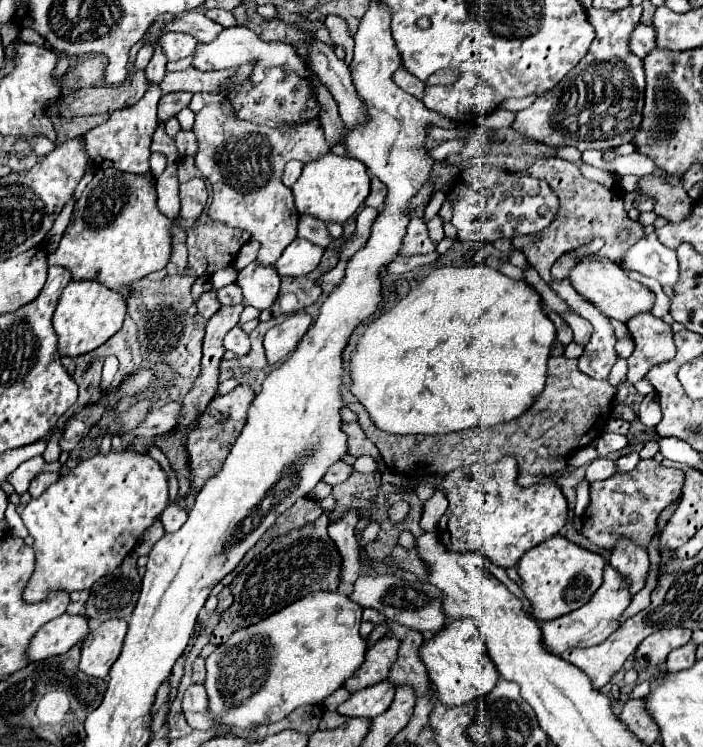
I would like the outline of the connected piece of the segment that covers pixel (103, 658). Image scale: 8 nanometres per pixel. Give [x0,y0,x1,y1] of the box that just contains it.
[79,619,127,677]

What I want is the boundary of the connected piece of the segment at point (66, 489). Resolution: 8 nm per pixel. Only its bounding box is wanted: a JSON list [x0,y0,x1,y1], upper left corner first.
[21,449,169,603]

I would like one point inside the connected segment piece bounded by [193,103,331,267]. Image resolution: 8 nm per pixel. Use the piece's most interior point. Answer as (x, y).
(250, 159)

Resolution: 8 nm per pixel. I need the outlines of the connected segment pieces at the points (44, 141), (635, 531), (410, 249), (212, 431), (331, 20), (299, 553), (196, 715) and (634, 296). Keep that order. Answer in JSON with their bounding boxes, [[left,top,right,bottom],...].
[[31,137,55,157],[583,459,685,551],[399,217,435,255],[177,385,255,511],[325,15,353,65],[211,511,341,645],[183,685,215,731],[567,253,655,323]]

